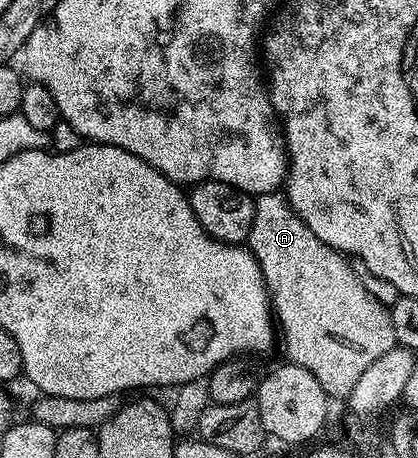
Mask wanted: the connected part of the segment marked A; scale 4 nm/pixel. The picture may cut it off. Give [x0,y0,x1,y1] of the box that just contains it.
[247,192,397,399]

